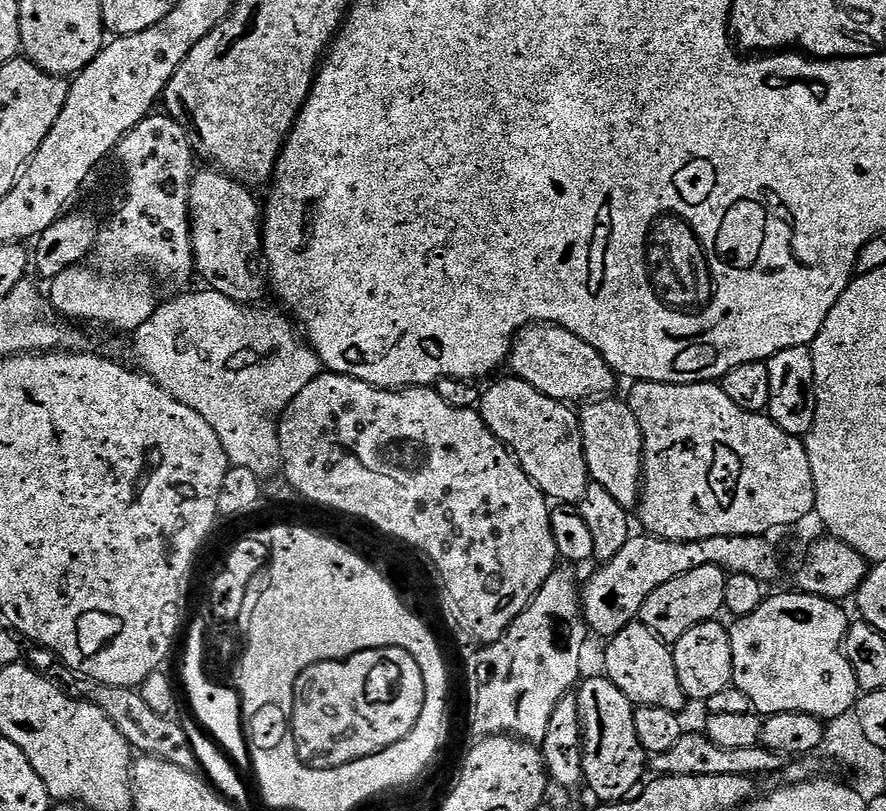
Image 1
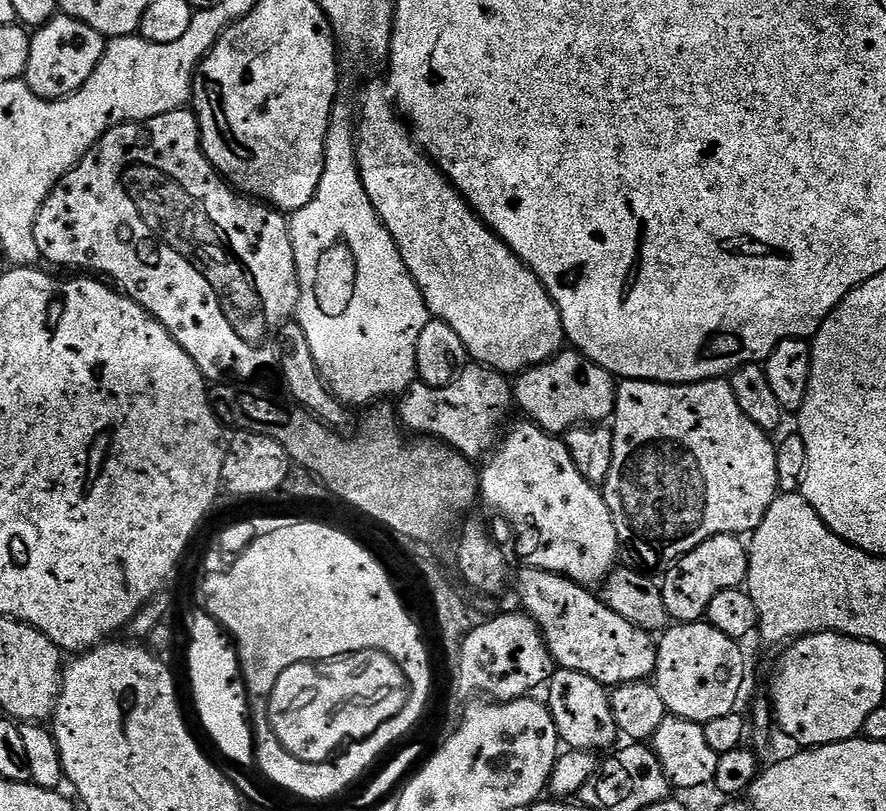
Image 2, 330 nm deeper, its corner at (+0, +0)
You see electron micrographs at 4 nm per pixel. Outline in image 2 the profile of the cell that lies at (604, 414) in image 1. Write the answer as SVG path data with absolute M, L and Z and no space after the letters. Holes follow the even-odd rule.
M561 350L546 363L525 368L515 377L514 404L544 432L563 434L569 428L607 421L616 410L616 385L612 373L593 360L575 350Z

